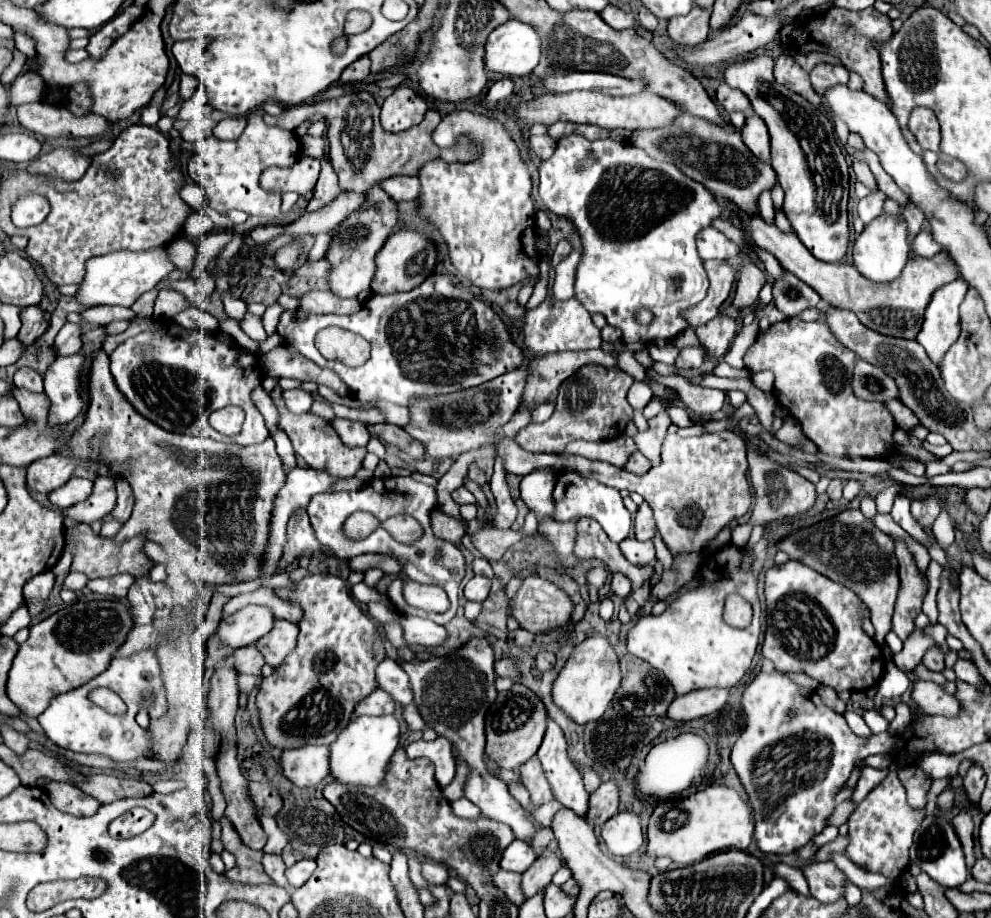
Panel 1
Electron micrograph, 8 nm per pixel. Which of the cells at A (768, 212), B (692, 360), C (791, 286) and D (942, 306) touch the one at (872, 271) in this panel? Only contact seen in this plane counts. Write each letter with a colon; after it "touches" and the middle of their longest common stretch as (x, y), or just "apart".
A: apart
B: apart
C: apart
D: apart

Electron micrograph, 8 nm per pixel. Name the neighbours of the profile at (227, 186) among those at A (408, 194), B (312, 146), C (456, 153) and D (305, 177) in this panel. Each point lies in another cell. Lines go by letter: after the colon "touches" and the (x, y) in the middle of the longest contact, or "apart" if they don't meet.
A: apart
B: touches (299, 146)
C: touches (276, 126)
D: touches (278, 167)

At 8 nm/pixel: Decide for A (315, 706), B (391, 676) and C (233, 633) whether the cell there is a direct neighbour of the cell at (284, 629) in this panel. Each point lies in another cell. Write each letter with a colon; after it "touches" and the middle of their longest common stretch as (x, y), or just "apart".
A: touches (293, 649)
B: apart
C: touches (267, 633)

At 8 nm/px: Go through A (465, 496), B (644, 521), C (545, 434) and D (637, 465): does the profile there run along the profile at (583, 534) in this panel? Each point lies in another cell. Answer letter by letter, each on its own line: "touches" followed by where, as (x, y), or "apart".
A: apart
B: apart
C: apart
D: apart

